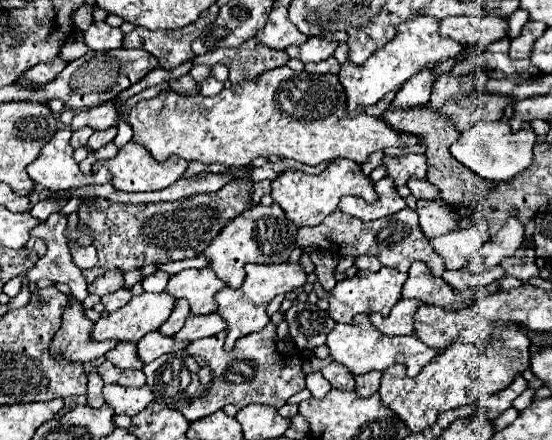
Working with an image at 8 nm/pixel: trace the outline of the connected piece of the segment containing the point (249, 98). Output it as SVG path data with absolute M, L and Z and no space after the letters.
M288 66L268 70L266 74L242 82L232 84L230 88L222 90L218 96L178 96L176 92L166 92L164 96L156 96L152 100L140 100L134 110L130 112L130 126L134 130L132 142L144 146L152 158L164 162L168 156L176 154L186 162L202 162L222 164L222 166L248 166L258 156L280 156L280 158L294 158L308 166L318 166L324 160L334 158L348 158L358 164L364 164L368 156L376 150L386 150L390 146L414 146L418 140L410 134L400 134L382 118L364 114L362 108L354 112L346 112L344 88L334 74L308 74L308 72L294 72Z

